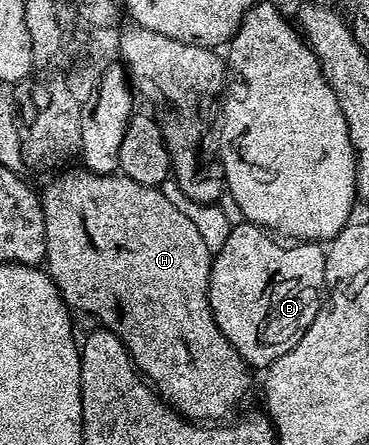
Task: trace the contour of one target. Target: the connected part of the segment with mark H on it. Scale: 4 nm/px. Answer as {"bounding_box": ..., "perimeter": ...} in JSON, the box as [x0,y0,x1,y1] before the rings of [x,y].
{"bounding_box":[40,167,253,423],"perimeter":[[[77,167],[77,169],[65,168],[57,172],[52,182],[45,187],[44,193],[40,197],[40,209],[44,213],[44,242],[46,251],[44,261],[46,262],[46,272],[58,287],[60,297],[69,310],[80,313],[89,313],[103,328],[108,329],[124,345],[124,350],[136,364],[137,370],[150,382],[153,390],[167,404],[171,405],[181,417],[193,423],[220,423],[224,417],[248,392],[252,389],[253,370],[234,351],[230,339],[222,335],[218,323],[214,323],[214,315],[210,311],[210,299],[208,298],[208,283],[210,281],[210,271],[212,270],[212,258],[214,256],[206,247],[206,239],[198,235],[198,227],[186,219],[186,215],[180,210],[179,204],[171,201],[163,192],[163,188],[154,185],[143,185],[134,183],[134,179],[114,173],[91,173],[88,169]]]}

